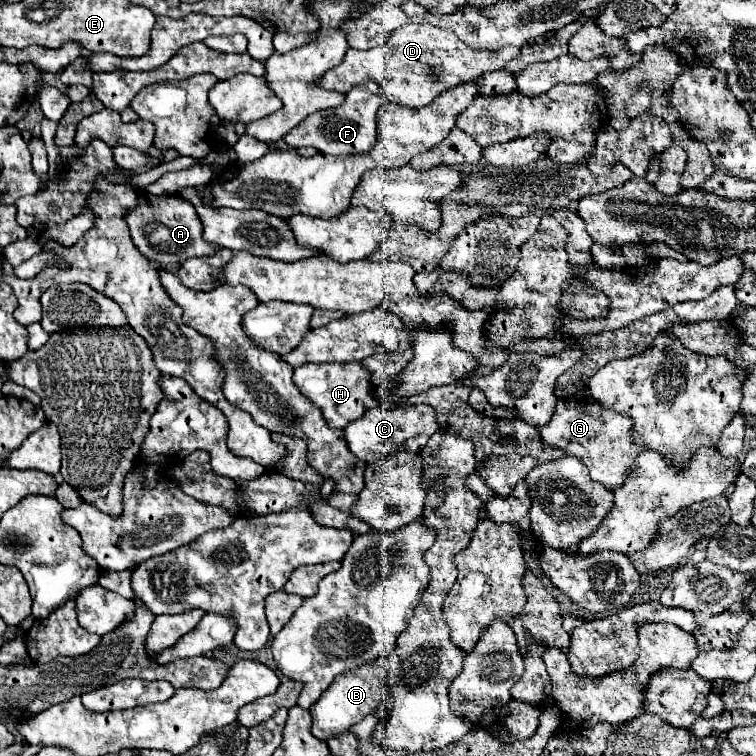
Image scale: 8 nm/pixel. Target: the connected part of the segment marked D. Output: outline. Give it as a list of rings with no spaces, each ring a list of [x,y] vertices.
[[[407,23],[391,33],[391,39],[377,49],[347,49],[345,59],[339,63],[339,67],[333,67],[327,71],[325,77],[321,77],[321,87],[347,93],[357,83],[365,81],[377,81],[385,103],[397,103],[405,107],[427,107],[437,99],[443,91],[453,89],[457,83],[467,83],[485,71],[503,69],[511,59],[515,59],[521,53],[519,47],[503,47],[499,51],[477,51],[467,47],[457,39],[457,35],[449,29],[433,27],[427,23]]]

